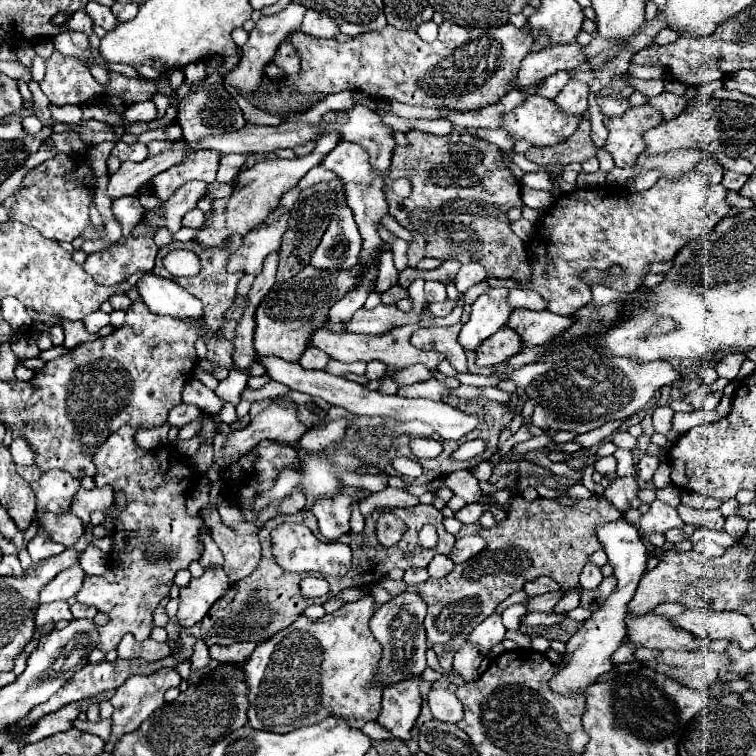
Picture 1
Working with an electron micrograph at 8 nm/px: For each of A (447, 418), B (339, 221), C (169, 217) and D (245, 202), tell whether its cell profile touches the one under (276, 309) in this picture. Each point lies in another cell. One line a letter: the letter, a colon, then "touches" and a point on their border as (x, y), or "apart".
A: touches (278, 357)
B: touches (330, 270)
C: apart
D: apart

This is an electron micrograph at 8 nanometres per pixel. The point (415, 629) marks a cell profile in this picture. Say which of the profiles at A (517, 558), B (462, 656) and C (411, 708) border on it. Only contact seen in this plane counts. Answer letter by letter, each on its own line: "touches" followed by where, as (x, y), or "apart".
A: touches (424, 616)
B: apart
C: touches (402, 681)

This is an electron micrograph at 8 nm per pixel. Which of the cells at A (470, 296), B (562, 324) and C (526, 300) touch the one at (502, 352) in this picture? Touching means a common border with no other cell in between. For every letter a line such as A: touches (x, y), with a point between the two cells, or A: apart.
A: apart
B: touches (517, 334)
C: apart

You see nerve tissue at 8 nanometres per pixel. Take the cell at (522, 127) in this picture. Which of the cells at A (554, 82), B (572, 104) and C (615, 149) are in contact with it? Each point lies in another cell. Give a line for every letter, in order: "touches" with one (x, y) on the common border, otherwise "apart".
A: touches (544, 96)
B: touches (564, 112)
C: apart

